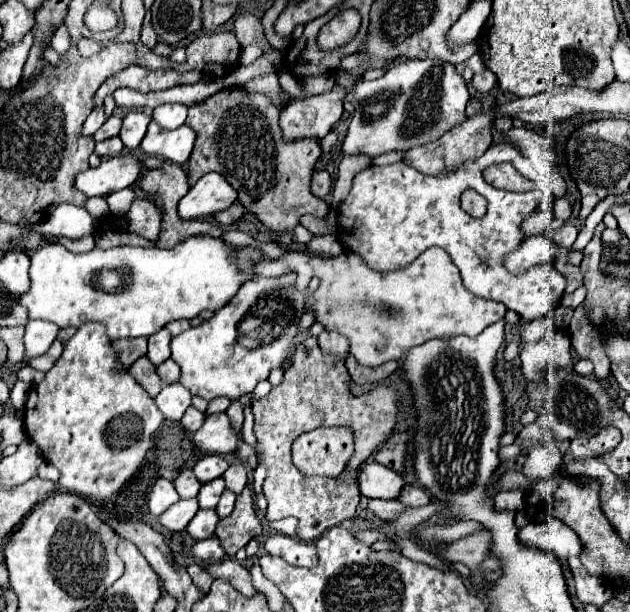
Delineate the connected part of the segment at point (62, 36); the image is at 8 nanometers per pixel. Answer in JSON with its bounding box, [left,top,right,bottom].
[52,26,70,56]

